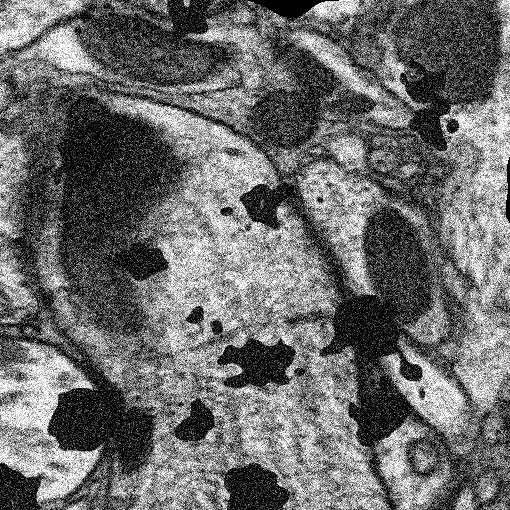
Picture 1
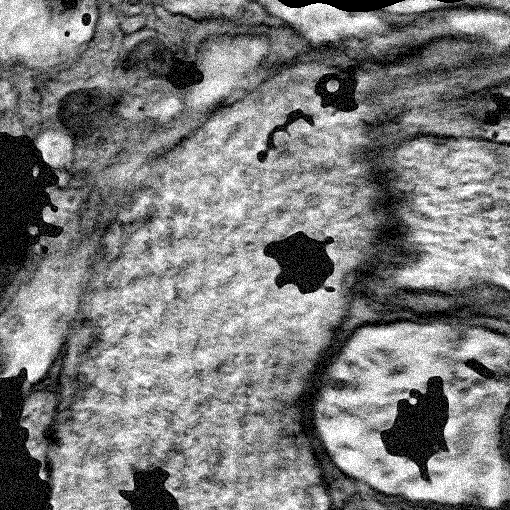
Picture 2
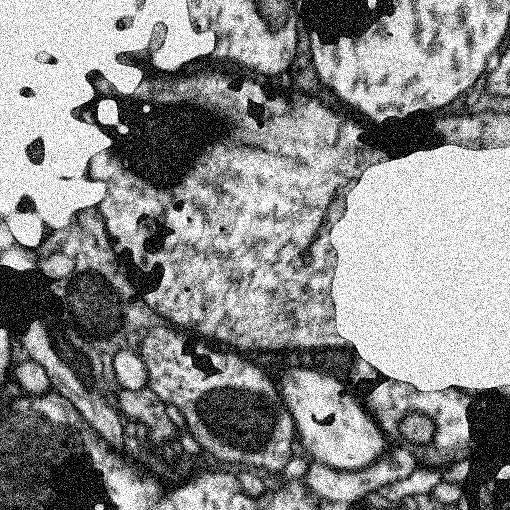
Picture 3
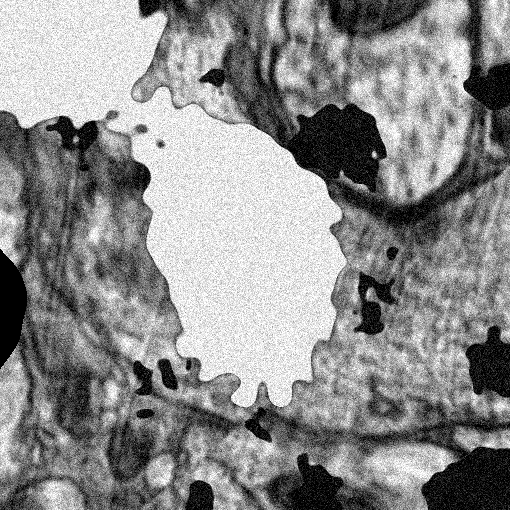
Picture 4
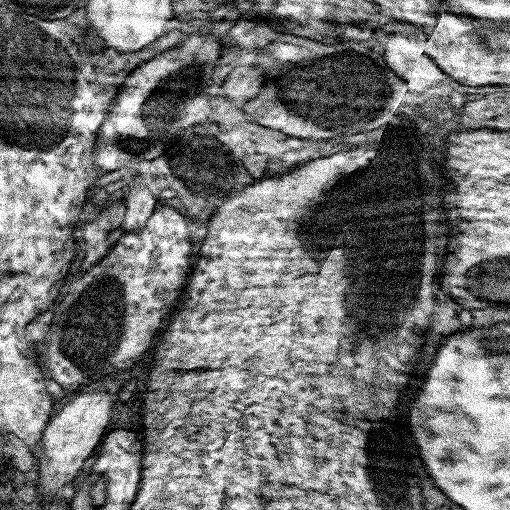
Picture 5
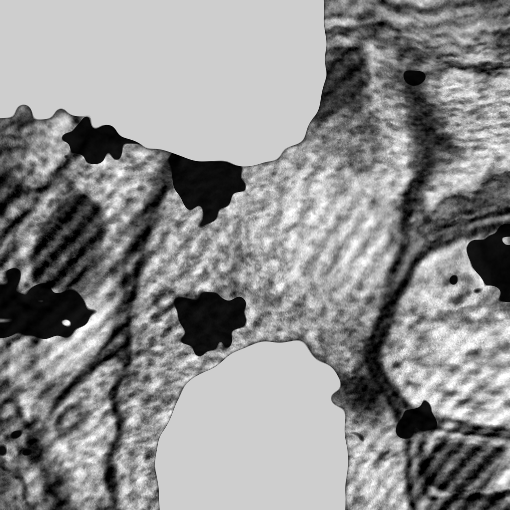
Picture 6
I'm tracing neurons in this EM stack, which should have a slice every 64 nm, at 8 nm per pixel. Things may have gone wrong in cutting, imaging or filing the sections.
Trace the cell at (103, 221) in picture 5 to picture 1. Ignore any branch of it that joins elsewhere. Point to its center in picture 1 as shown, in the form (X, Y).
(406, 172)

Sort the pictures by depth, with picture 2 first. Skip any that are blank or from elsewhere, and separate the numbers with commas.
2, 4, 6, 3, 1, 5

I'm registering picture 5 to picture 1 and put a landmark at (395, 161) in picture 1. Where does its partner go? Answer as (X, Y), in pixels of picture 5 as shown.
(102, 218)

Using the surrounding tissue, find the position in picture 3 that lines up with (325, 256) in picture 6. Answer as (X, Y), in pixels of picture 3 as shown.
(304, 171)

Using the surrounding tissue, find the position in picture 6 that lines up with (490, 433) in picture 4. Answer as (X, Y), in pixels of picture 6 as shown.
(108, 391)

